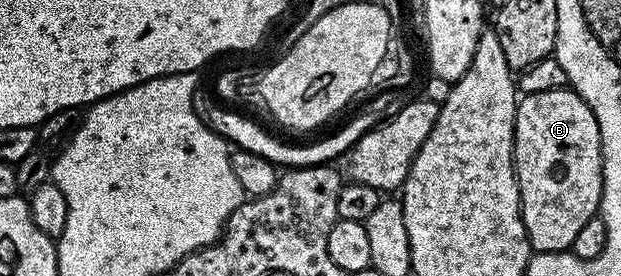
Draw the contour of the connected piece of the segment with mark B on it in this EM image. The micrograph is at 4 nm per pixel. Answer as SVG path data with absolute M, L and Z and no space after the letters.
M569 87L524 94L517 103L513 166L521 192L521 218L529 236L530 246L538 253L559 253L568 250L575 235L579 235L579 230L587 224L587 219L598 216L601 207L601 132L591 107L587 107L587 103Z

